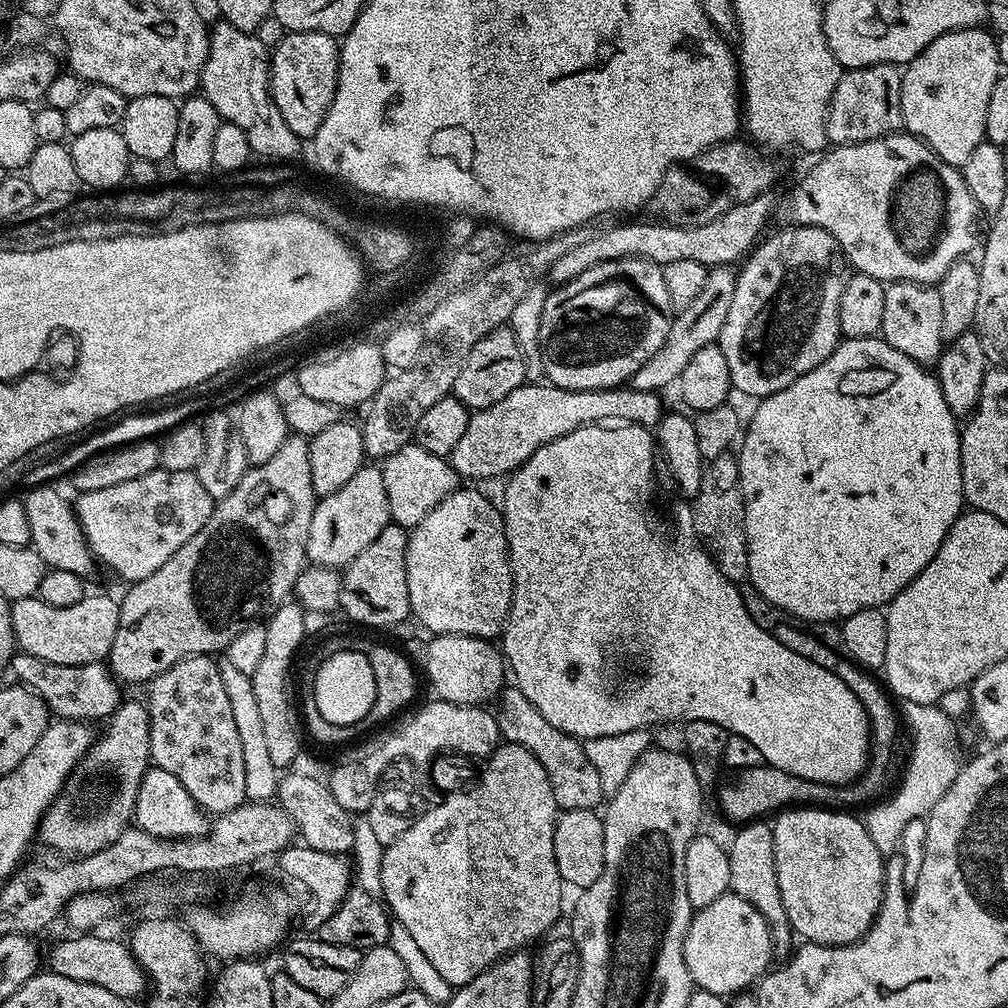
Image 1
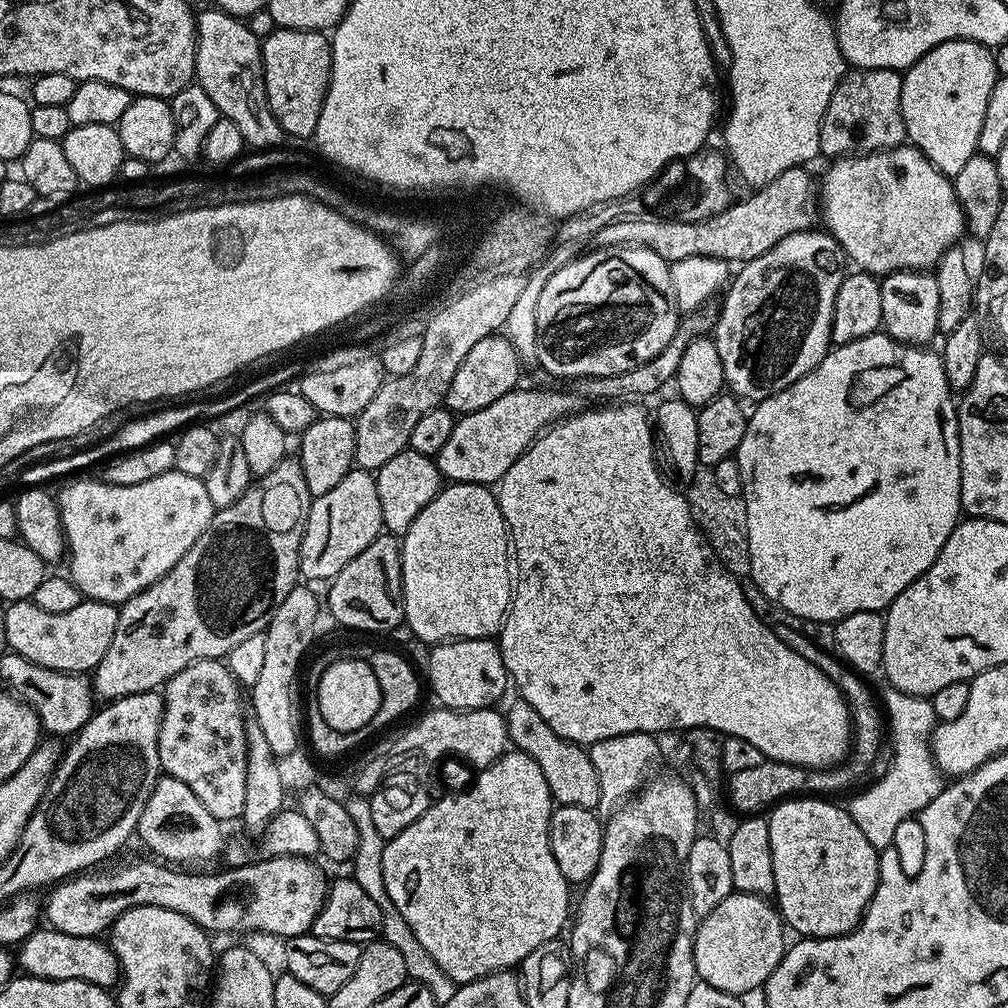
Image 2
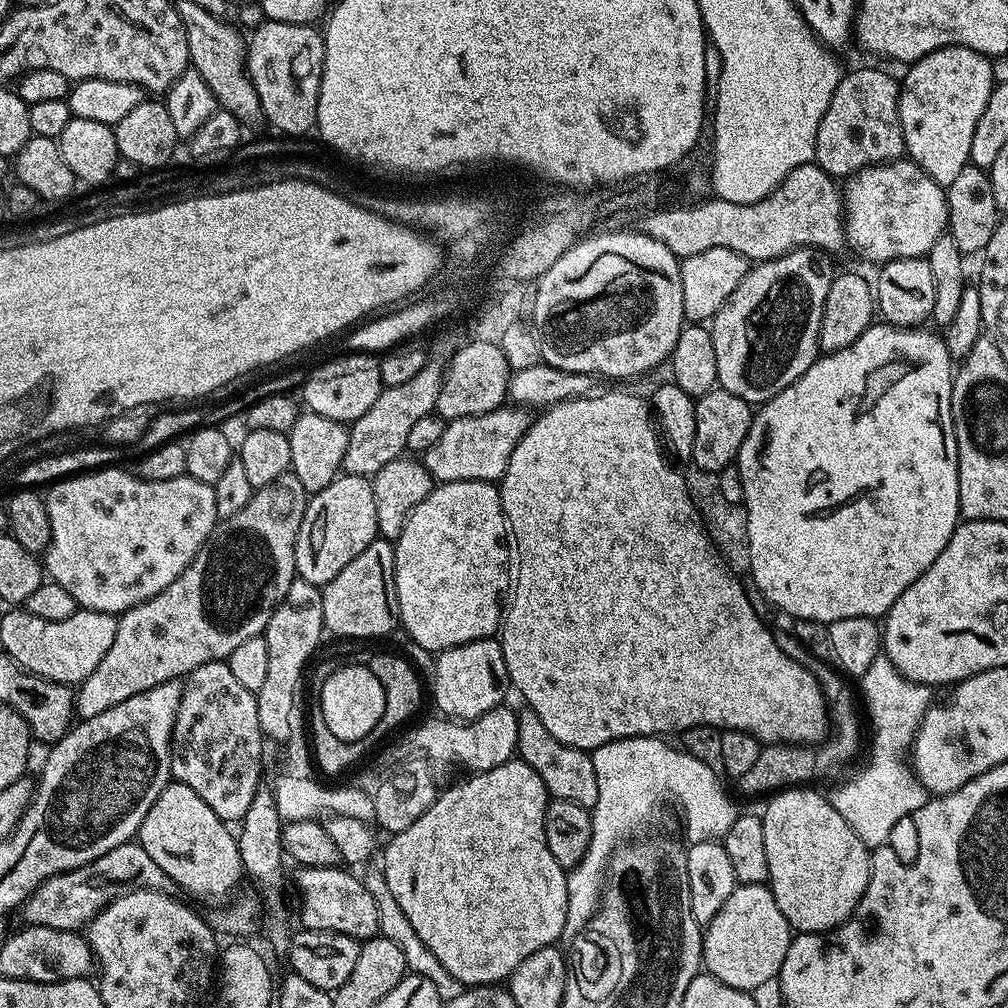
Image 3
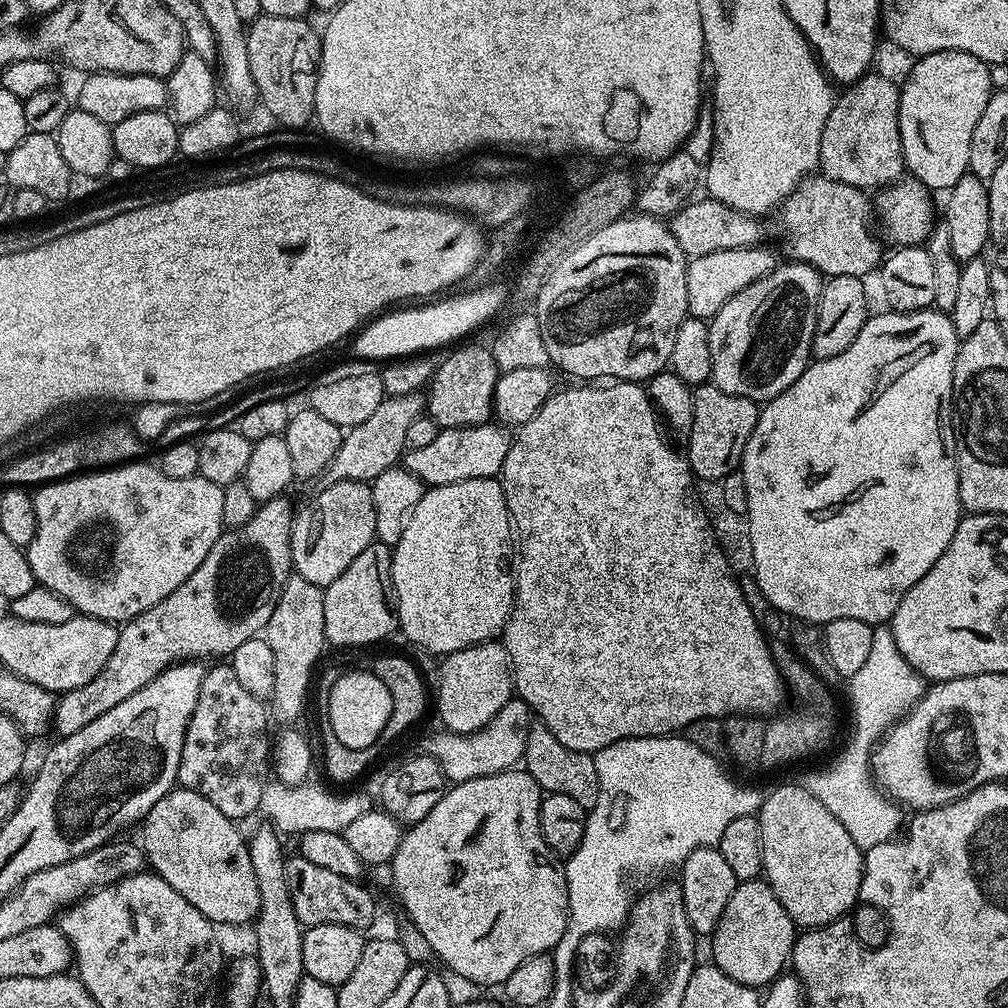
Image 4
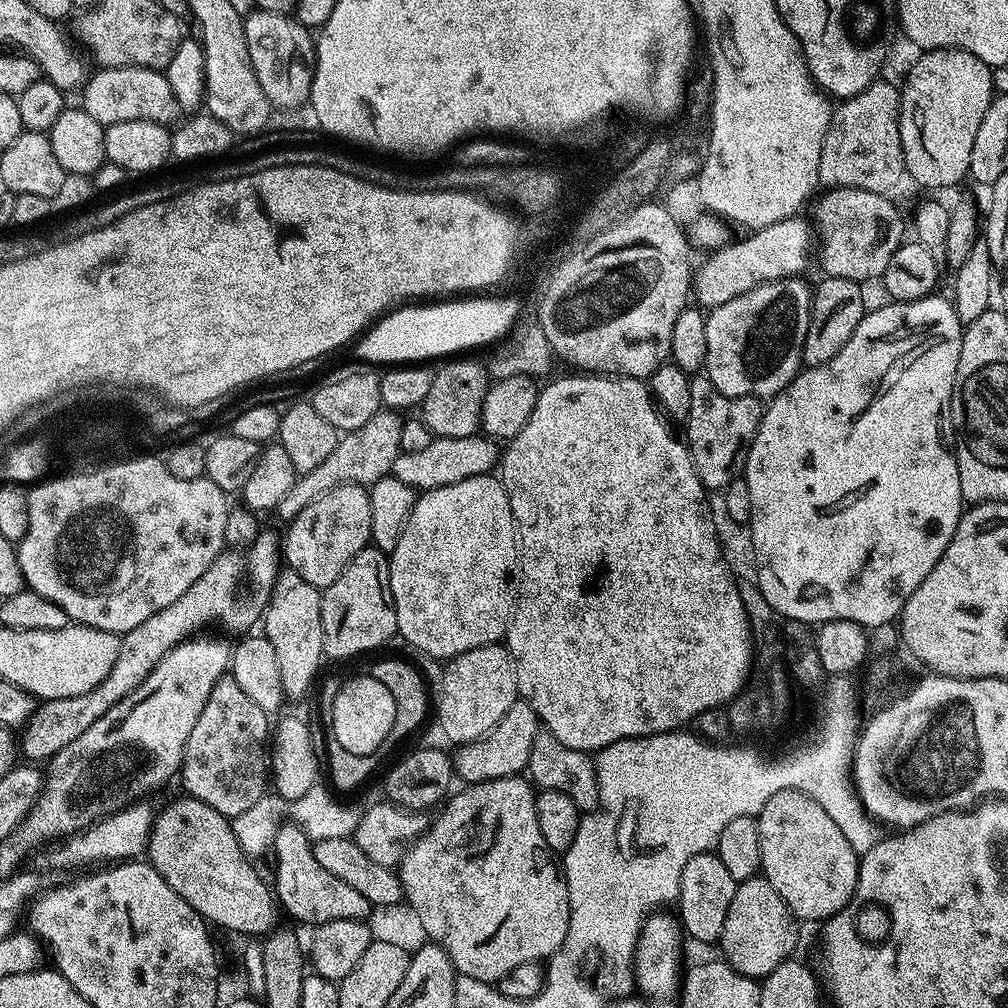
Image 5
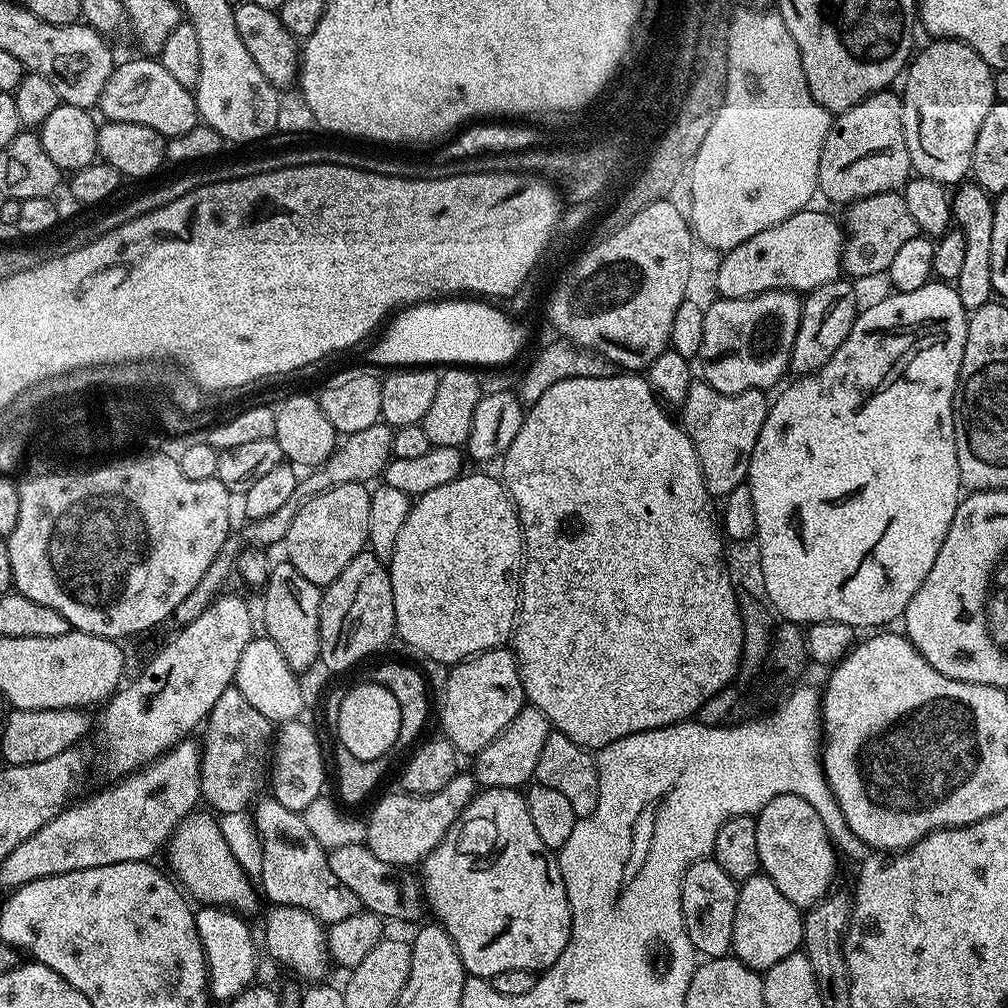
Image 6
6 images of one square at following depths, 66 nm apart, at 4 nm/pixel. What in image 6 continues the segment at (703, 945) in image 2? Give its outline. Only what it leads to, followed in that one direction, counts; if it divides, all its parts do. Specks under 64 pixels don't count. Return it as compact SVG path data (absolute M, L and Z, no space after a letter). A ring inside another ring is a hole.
M757 874L739 885L734 910L734 934L732 935L731 955L746 966L766 970L782 958L801 951L804 943L804 916L801 909L782 898L782 890L774 886L769 876Z

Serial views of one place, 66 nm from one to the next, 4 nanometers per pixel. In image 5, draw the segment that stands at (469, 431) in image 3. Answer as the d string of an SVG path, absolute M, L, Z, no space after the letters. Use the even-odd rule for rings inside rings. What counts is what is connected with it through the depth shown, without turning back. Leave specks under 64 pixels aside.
M480 434L466 438L437 436L432 439L430 446L414 454L401 452L398 458L394 458L391 475L406 482L406 486L415 488L417 493L429 492L435 488L450 486L454 482L462 482L466 478L491 473L498 460L498 452L492 447L493 443Z

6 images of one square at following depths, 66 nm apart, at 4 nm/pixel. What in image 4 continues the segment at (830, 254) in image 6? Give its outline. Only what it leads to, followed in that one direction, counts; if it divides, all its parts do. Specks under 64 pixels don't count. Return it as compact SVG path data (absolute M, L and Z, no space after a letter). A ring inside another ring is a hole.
M765 246L755 248L735 248L734 250L718 250L714 254L693 256L688 261L686 274L686 294L688 295L688 311L700 320L707 321L718 314L734 294L746 290L754 282L770 274L778 266L778 259Z

